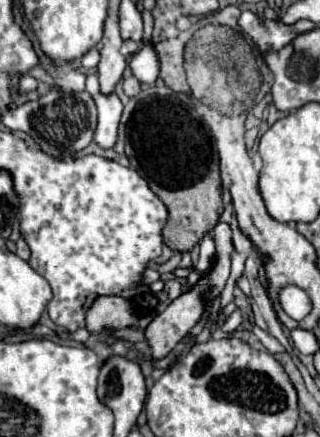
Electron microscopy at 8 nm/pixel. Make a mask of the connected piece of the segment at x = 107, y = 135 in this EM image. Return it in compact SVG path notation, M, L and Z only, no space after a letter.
M88 75L86 91L94 97L94 103L98 107L98 127L94 131L94 141L104 149L112 149L116 143L116 137L118 137L122 103L114 91L108 95L104 95L100 91L100 83L98 83L96 75Z

